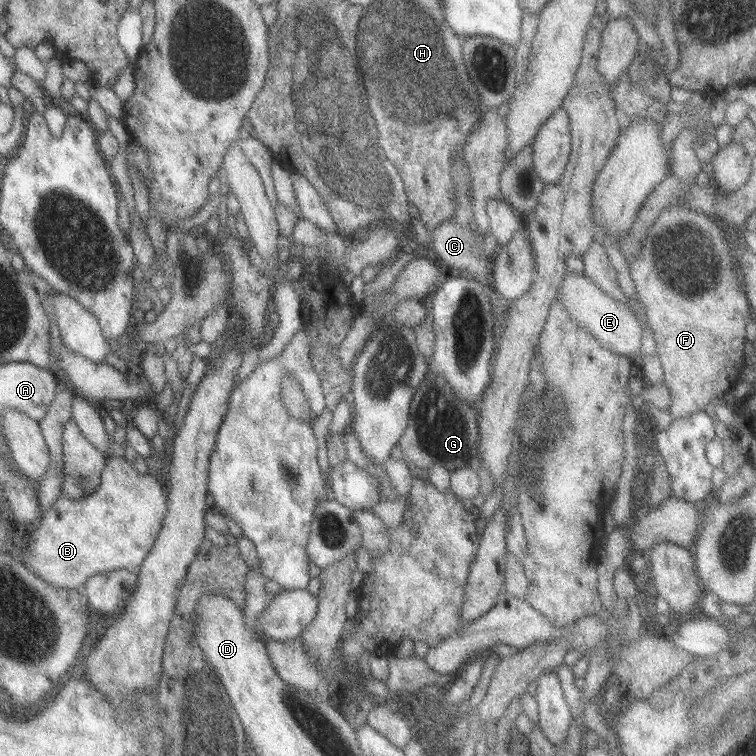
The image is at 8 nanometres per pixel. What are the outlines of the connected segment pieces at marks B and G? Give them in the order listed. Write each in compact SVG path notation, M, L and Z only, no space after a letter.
M110 456L105 458L100 470L100 481L94 492L79 500L67 499L65 496L59 497L51 509L47 509L32 525L20 532L21 544L15 554L24 566L52 587L79 591L94 574L117 569L136 573L150 551L166 512L166 491L159 479L135 472L125 458Z
M426 374L415 388L408 414L407 427L396 445L401 453L401 461L405 462L407 466L415 468L418 472L418 468L429 468L439 464L449 473L458 468L470 468L471 470L477 468L479 458L477 458L477 422L473 420L475 410L471 410L471 406L467 402L463 402L455 396L455 392L447 386L447 381L443 380L443 376Z

